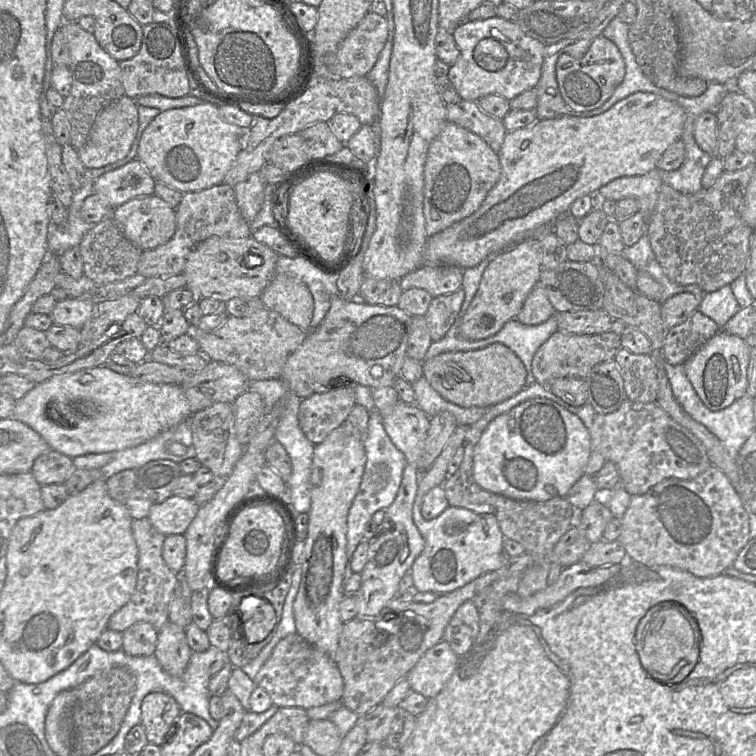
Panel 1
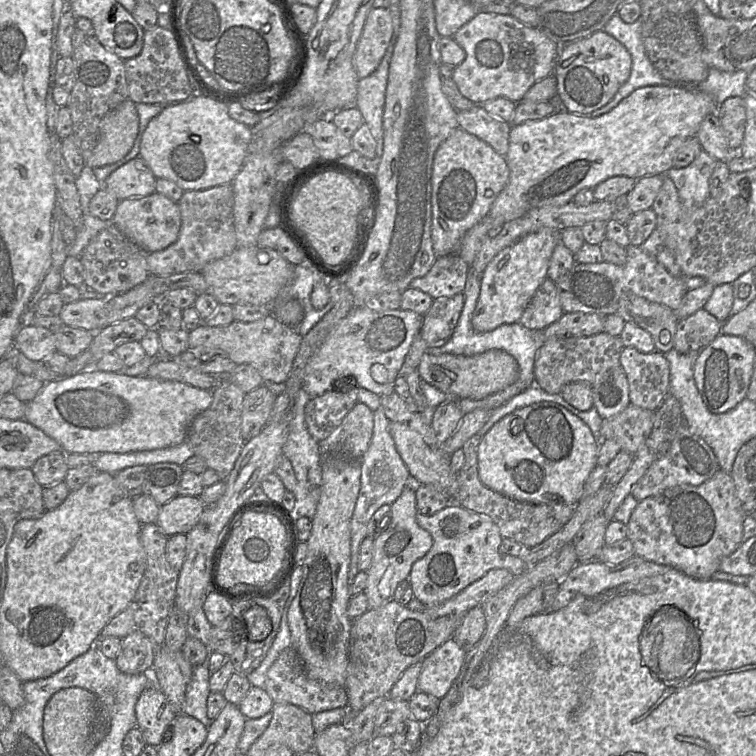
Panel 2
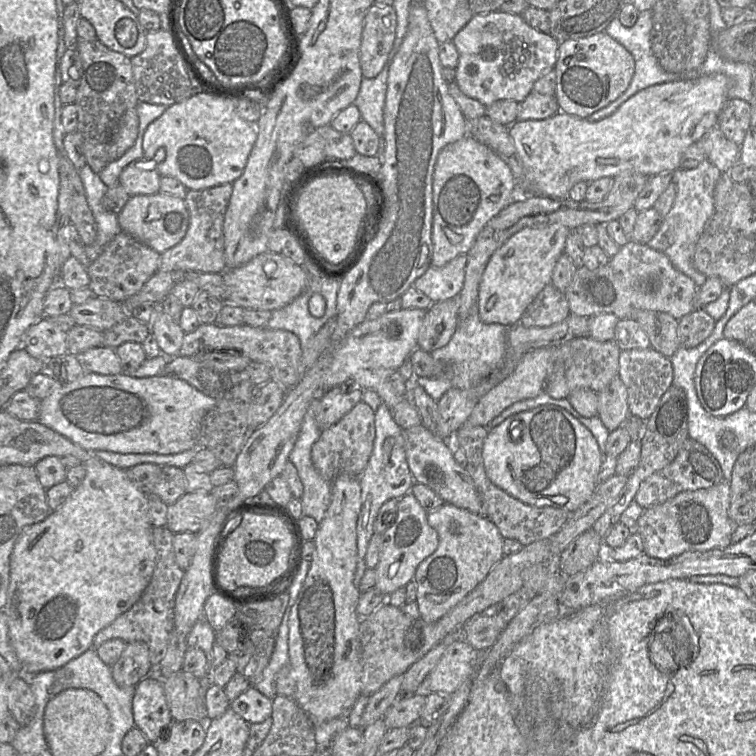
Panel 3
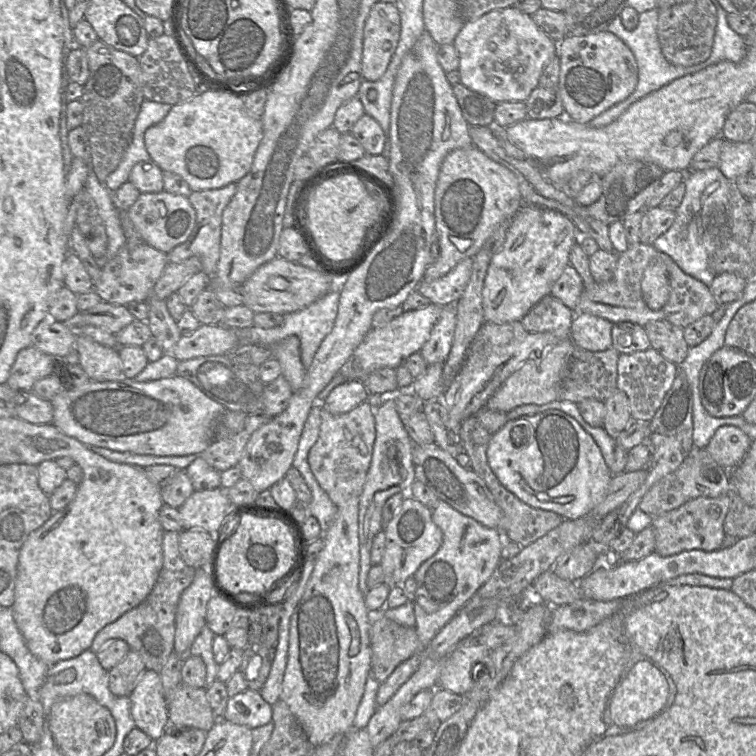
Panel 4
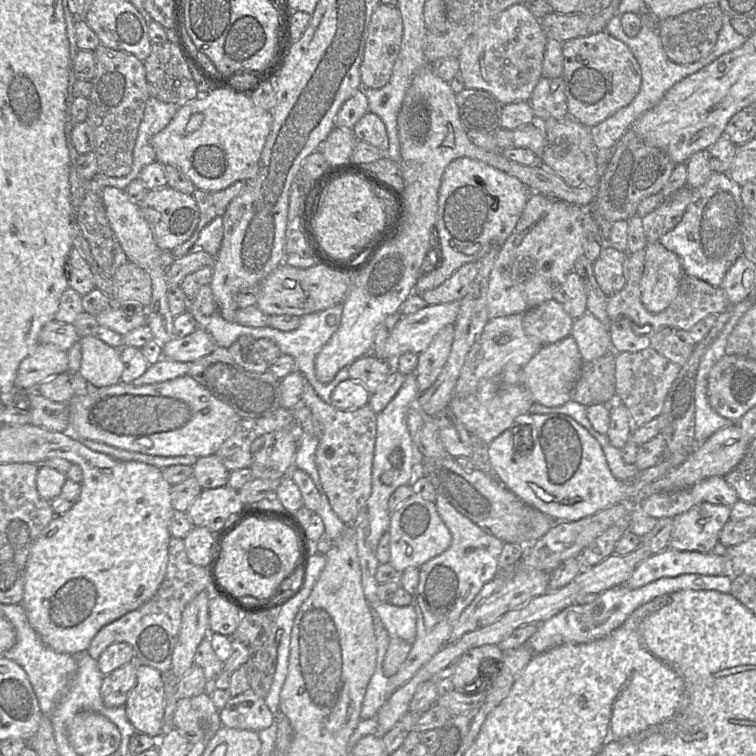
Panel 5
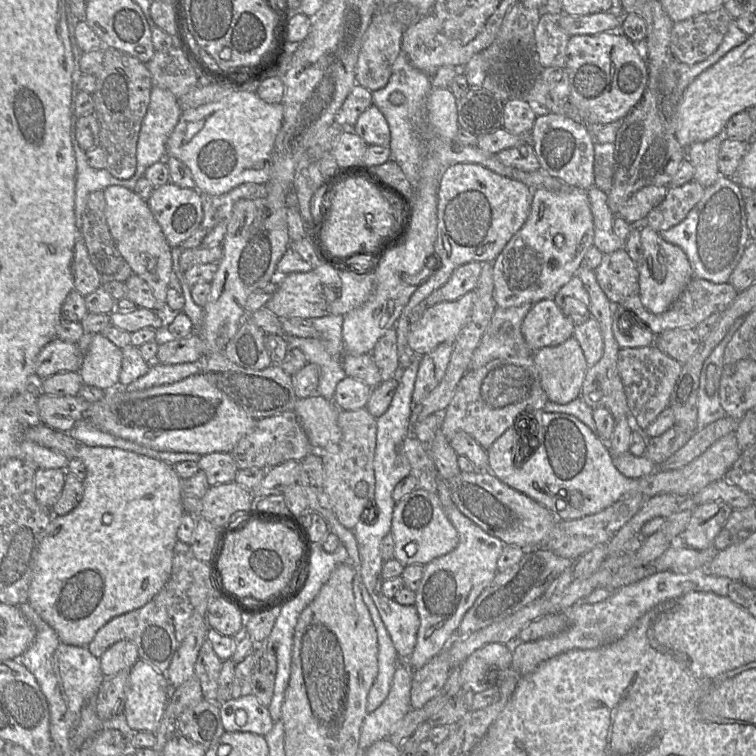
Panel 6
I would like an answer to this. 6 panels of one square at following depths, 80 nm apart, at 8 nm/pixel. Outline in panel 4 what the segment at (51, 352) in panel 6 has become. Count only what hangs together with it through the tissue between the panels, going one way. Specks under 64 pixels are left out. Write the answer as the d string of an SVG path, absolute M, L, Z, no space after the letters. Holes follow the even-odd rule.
M29 346L19 351L11 367L6 384L18 392L29 392L34 384L55 370L56 358L35 347Z

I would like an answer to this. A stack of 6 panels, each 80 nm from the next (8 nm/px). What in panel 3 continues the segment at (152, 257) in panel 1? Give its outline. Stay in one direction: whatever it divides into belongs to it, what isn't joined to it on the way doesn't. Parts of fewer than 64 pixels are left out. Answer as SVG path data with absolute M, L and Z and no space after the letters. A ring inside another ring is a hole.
M231 183L188 190L184 199L190 216L187 233L180 243L161 254L159 271L223 273L226 270L223 225L232 192Z

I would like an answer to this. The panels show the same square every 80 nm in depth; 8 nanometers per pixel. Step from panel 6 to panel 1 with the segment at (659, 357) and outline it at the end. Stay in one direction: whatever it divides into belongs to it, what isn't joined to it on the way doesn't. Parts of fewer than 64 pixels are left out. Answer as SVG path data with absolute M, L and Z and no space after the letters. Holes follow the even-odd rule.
M621 348L615 358L624 379L626 399L633 402L656 402L657 365L650 354L633 354Z

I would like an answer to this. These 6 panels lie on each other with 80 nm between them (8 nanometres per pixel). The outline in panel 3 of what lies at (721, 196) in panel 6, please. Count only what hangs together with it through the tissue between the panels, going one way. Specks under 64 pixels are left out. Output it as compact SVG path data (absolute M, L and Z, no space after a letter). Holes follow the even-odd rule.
M708 159L694 169L673 171L672 183L676 186L676 198L660 228L666 230L671 221L674 221L674 224L670 232L654 248L656 251L663 252L677 270L699 284L704 284L707 277L694 267L693 255L705 225L715 212L713 192L721 173Z

